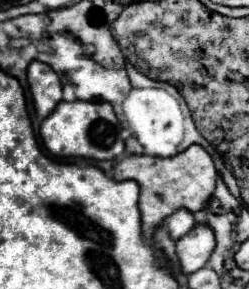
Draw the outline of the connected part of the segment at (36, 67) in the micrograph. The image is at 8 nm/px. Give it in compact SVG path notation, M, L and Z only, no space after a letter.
M31 61L31 65L27 67L27 81L37 115L49 115L49 111L53 111L53 107L57 107L57 103L61 101L59 75L49 65L41 61Z

